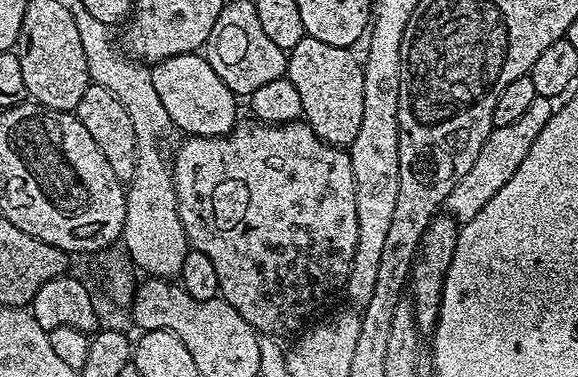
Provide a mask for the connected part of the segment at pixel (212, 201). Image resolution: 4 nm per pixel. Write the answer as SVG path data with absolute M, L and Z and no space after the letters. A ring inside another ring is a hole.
M262 122L250 123L236 123L230 135L192 136L184 139L184 144L179 149L174 149L171 177L175 183L179 217L181 226L185 226L187 243L192 249L201 251L213 262L219 283L218 295L227 300L229 306L233 306L233 310L237 310L237 314L241 314L241 318L245 318L245 322L249 322L249 326L256 332L284 338L283 336L289 335L290 332L298 333L312 319L310 316L314 314L315 307L325 303L330 298L331 292L337 291L338 288L340 291L346 285L347 275L350 274L350 267L353 266L358 238L353 166L348 153L342 147L325 143L305 122L272 125Z

